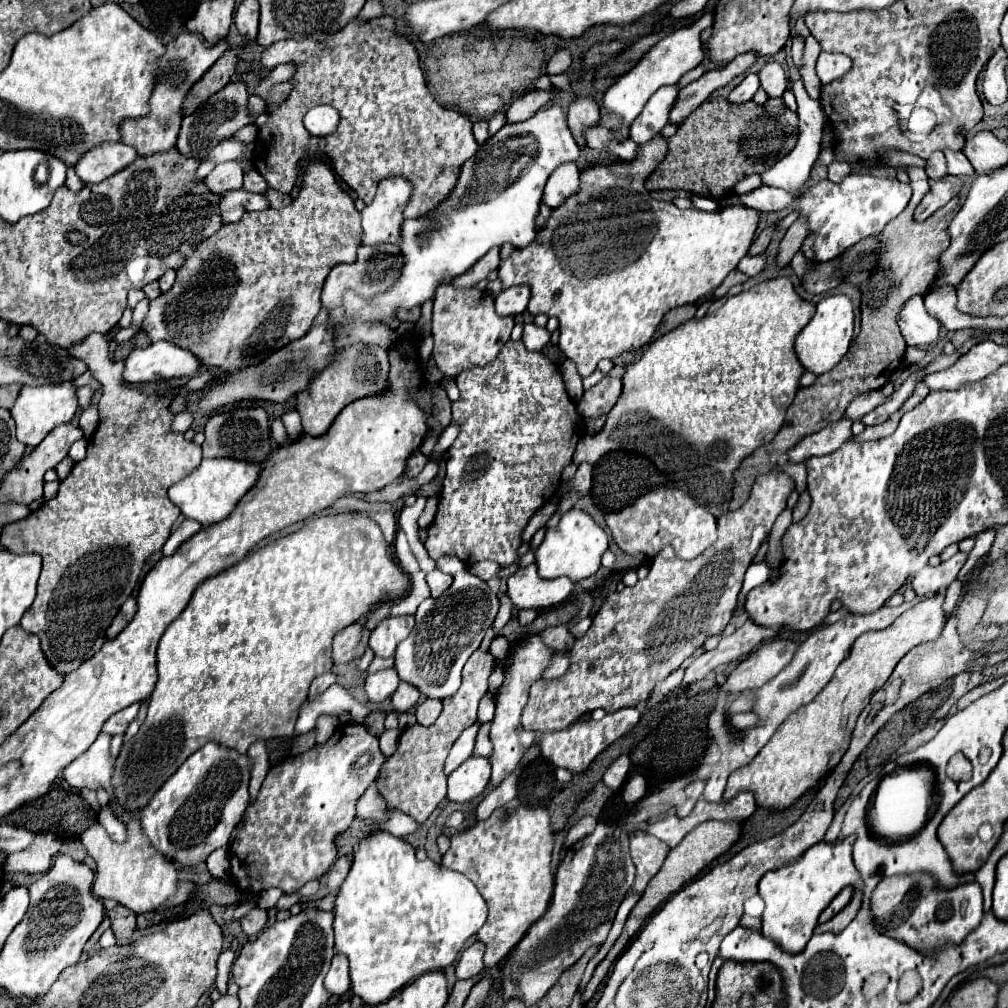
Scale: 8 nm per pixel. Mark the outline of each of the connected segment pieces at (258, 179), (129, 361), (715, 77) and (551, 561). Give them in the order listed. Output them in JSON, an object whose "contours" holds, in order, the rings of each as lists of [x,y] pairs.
{"contours":[[[[249,170],[244,173],[243,188],[253,193],[263,193],[267,183],[257,170]]],[[[156,341],[146,349],[134,349],[126,357],[122,379],[134,385],[158,379],[192,377],[198,369],[202,369],[202,365],[198,365],[198,359],[190,351],[168,341]]],[[[750,51],[746,55],[738,55],[738,59],[730,61],[726,67],[720,67],[720,69],[714,69],[714,71],[706,71],[700,79],[696,79],[690,85],[686,85],[684,89],[680,89],[680,95],[678,95],[676,103],[674,103],[672,113],[670,113],[670,123],[684,121],[716,89],[722,89],[732,79],[736,79],[742,73],[746,73],[756,61],[758,61],[758,55],[754,51]]],[[[570,509],[562,515],[560,523],[554,529],[546,531],[542,545],[536,549],[538,575],[542,579],[556,579],[566,575],[572,581],[582,581],[600,569],[600,557],[606,549],[608,535],[596,525],[596,521],[580,509]]]]}

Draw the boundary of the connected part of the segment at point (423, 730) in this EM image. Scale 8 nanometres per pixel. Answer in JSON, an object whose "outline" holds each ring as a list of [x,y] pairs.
{"outline":[[[478,649],[464,665],[462,669],[462,685],[460,689],[446,697],[443,702],[443,710],[434,725],[412,725],[406,727],[400,735],[400,745],[392,757],[386,759],[382,771],[380,771],[380,793],[388,801],[390,809],[398,809],[418,823],[424,823],[430,813],[436,809],[436,805],[446,797],[446,775],[444,775],[444,761],[448,757],[450,747],[460,737],[464,729],[478,723],[476,711],[480,699],[488,691],[488,677],[496,669],[496,659],[490,651]]]}

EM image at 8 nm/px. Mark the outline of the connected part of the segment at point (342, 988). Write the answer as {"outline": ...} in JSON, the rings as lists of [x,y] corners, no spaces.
{"outline":[[[336,953],[332,959],[332,967],[324,979],[326,989],[332,995],[344,995],[350,989],[350,975],[348,975],[348,959],[342,953]]]}

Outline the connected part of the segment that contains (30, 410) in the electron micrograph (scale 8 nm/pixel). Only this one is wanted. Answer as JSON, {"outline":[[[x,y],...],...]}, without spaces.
{"outline":[[[66,381],[66,383],[42,385],[42,387],[24,385],[14,407],[12,407],[12,417],[16,421],[18,441],[22,441],[28,447],[36,447],[54,427],[70,423],[76,411],[78,411],[78,397],[76,397],[74,383]]]}

